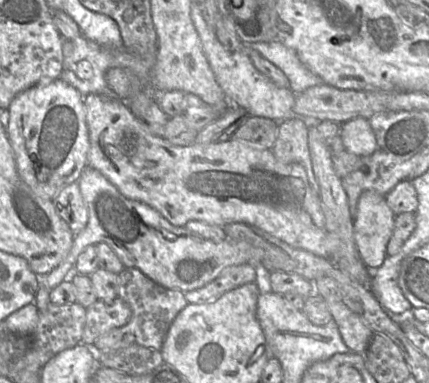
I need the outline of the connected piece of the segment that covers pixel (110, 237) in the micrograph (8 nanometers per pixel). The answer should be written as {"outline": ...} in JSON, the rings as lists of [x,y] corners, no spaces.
{"outline":[[[90,166],[82,171],[77,184],[88,211],[88,221],[84,229],[75,234],[66,258],[50,273],[40,276],[50,289],[70,280],[78,255],[84,248],[99,243],[107,244],[125,268],[137,268],[157,284],[183,292],[205,286],[228,266],[250,264],[260,267],[262,249],[247,241],[227,238],[214,242],[184,226],[174,226],[149,205],[121,194],[101,172]]]}

